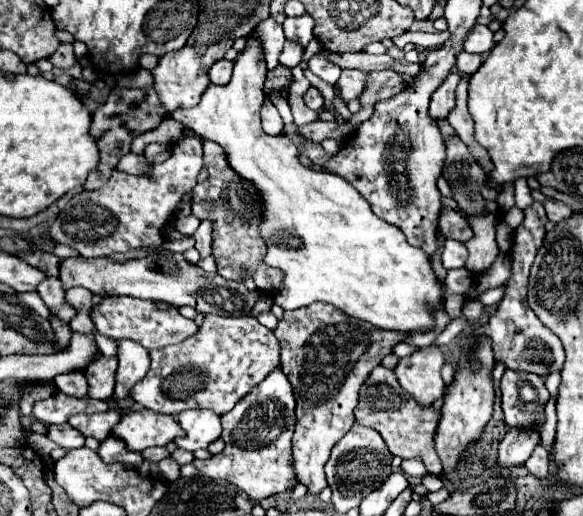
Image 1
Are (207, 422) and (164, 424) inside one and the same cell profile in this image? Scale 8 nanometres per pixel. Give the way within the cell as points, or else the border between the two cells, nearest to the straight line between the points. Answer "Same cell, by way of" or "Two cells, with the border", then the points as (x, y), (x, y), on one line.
Two cells, with the border (174, 441), (177, 437), (180, 437), (182, 434), (184, 434), (183, 429), (181, 429), (181, 426), (179, 425), (179, 422), (176, 420), (175, 417)

